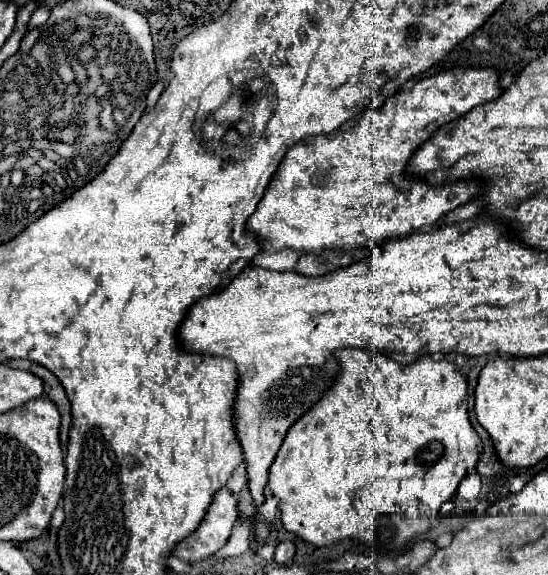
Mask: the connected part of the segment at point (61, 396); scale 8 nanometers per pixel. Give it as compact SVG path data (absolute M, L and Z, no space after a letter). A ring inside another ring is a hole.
M33 364L31 368L35 372L35 376L39 376L41 380L45 380L45 394L47 398L51 398L59 412L61 412L61 444L65 446L67 444L67 432L69 432L69 424L71 424L71 412L69 412L69 400L65 396L65 390L61 386L61 382L57 380L57 376L53 372L49 372L47 368L43 366L37 366Z

